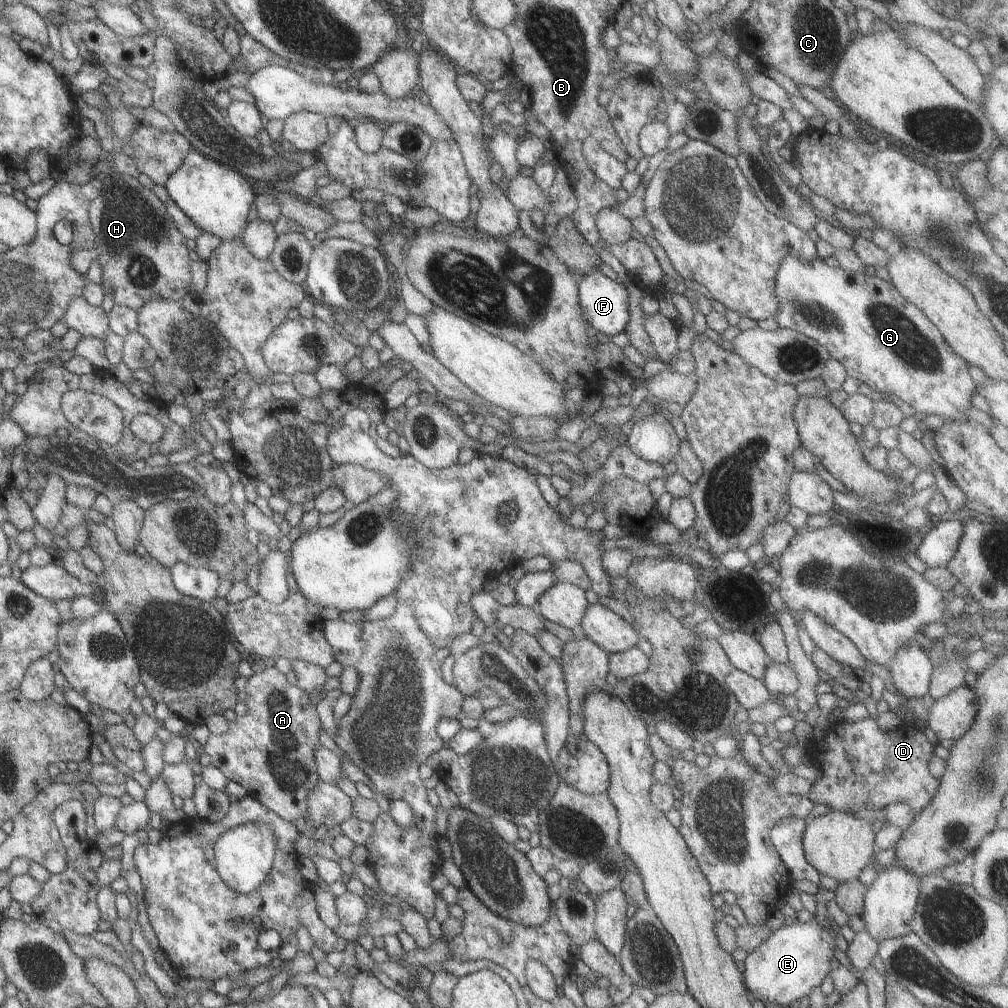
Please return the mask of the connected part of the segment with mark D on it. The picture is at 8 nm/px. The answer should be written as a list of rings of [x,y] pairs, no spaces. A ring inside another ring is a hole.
[[[871,717],[854,722],[841,720],[830,723],[822,738],[808,740],[803,747],[806,758],[818,766],[822,774],[810,783],[806,796],[814,804],[827,804],[830,810],[852,815],[858,808],[881,809],[891,803],[905,803],[917,813],[933,798],[938,785],[938,779],[927,771],[927,762],[933,754],[934,746],[913,723],[902,722],[895,730],[881,732]],[[885,767],[890,768],[887,775],[882,772]]]

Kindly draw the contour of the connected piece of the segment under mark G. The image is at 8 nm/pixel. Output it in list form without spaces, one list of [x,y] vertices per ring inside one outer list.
[[[789,255],[778,266],[773,290],[778,300],[773,318],[778,326],[795,330],[820,344],[827,349],[829,357],[843,365],[848,376],[867,384],[872,390],[899,398],[917,412],[939,415],[946,421],[965,423],[971,420],[963,412],[973,407],[970,398],[975,393],[974,383],[967,371],[968,364],[954,354],[935,326],[918,308],[909,304],[891,283],[876,275],[853,274],[839,266],[829,267],[818,257],[801,261]]]

